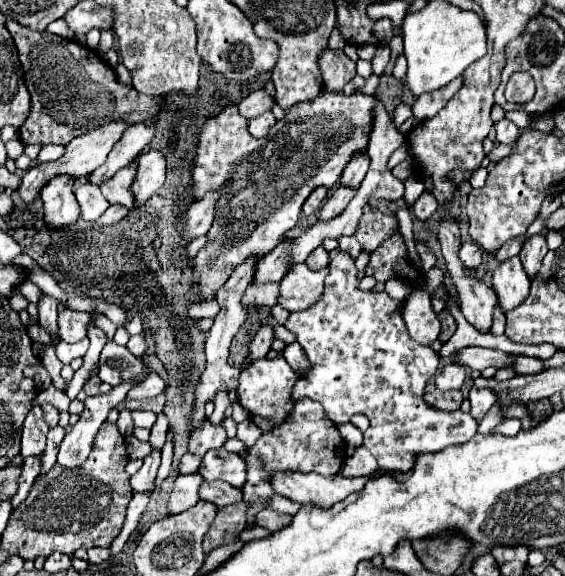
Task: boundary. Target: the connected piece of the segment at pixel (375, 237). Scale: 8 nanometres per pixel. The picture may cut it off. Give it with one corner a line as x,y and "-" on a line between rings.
364,207
362,219
358,223
356,239
358,243
362,243
364,251
374,251
386,241
386,237
394,235
396,231
398,231
398,219
394,215
382,213
372,207

